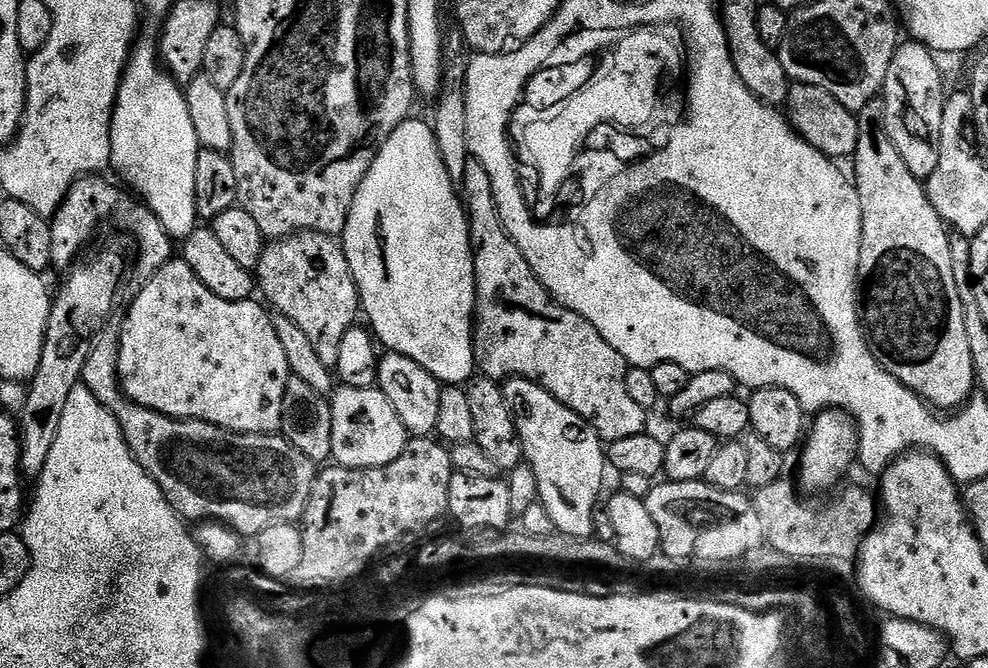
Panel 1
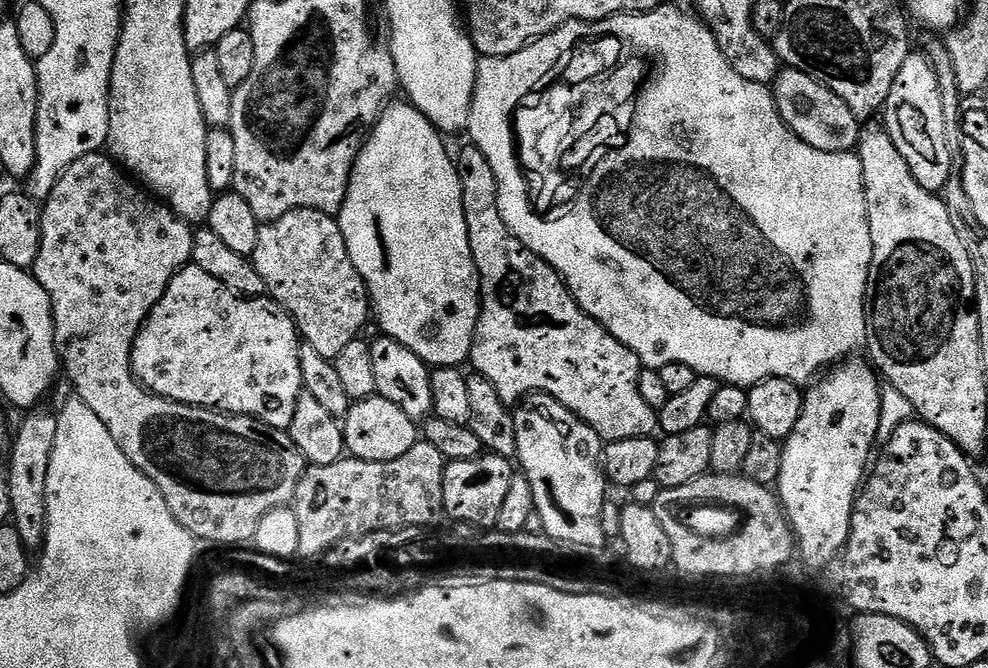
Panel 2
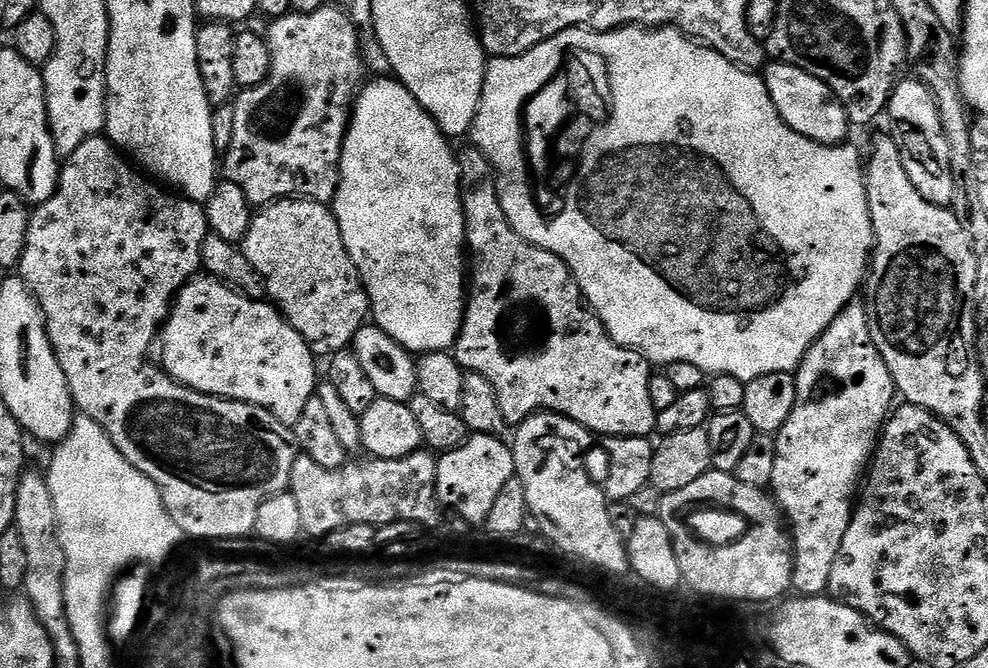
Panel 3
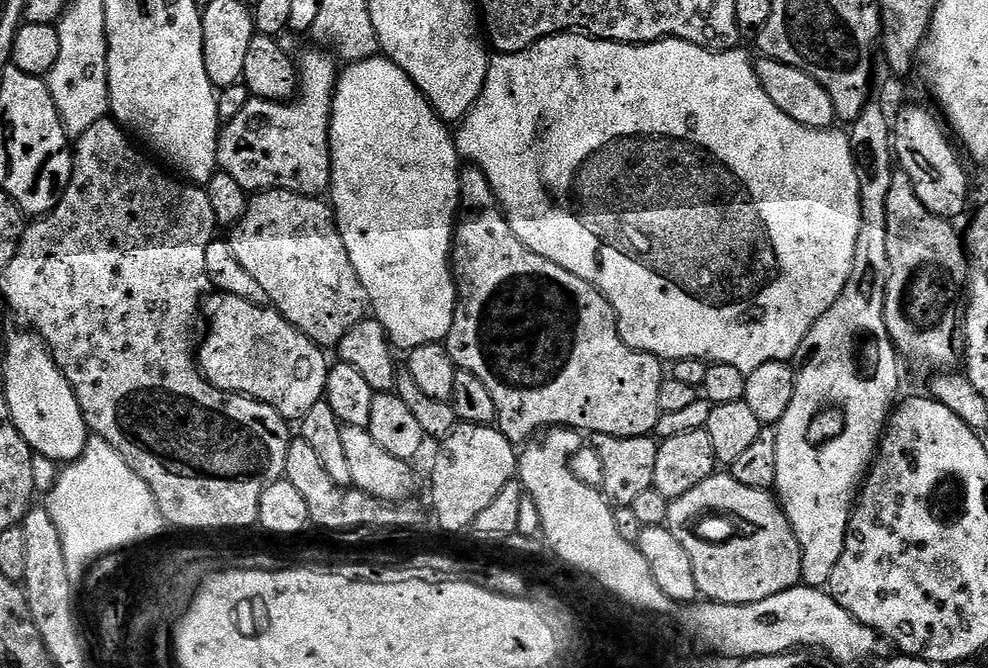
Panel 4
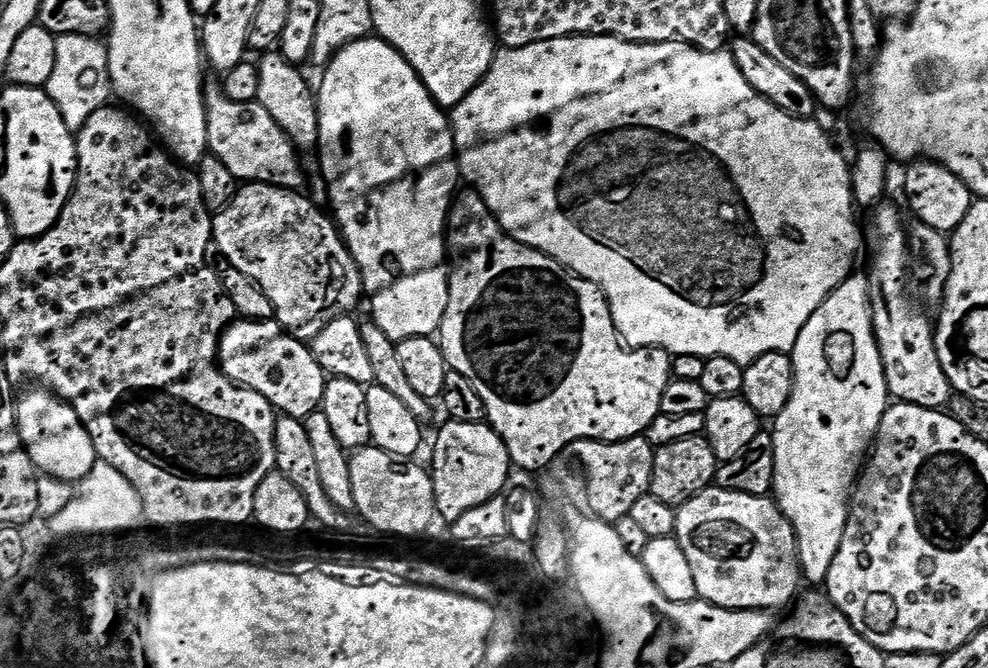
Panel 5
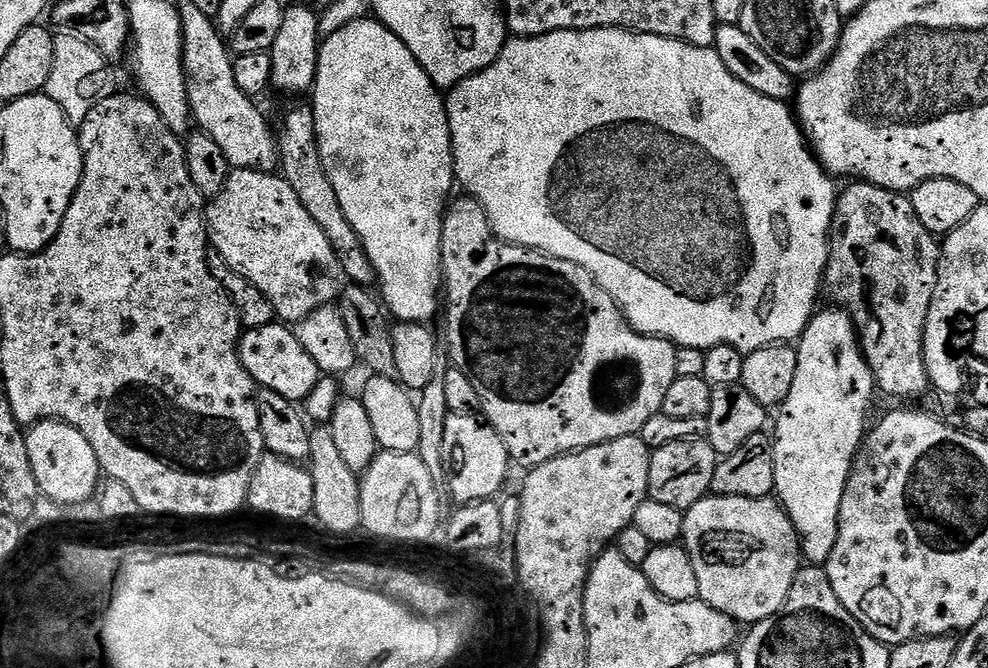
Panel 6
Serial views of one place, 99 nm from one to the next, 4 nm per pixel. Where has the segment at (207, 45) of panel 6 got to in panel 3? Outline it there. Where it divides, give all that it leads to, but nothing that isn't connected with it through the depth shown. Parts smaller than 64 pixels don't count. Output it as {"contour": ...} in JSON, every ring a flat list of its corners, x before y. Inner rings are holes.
{"contour":[[323,6,312,13,291,11,287,16,275,17,274,24,276,24,278,31,284,32,284,56,277,55,274,60,276,92,280,95,276,100,276,124,260,124,264,120,264,115,268,112,268,100,264,96,258,97,248,108,248,112,252,115,252,120,256,124,238,122,234,126,234,138,230,142,227,152,223,153,222,156,222,172,227,180,234,182,243,190,246,198,253,206,267,206,276,203,277,200,287,200,289,198,317,200,319,204,331,205,333,198,336,196,336,187,340,184,340,155,344,145,344,133,348,130,348,121,352,119,352,109,366,80,366,69,361,56,361,33,344,9,337,6]]}

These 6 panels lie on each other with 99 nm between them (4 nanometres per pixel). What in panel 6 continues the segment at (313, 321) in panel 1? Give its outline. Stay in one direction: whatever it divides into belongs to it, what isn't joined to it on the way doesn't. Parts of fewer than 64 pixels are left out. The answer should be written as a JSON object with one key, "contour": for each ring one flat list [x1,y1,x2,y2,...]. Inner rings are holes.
{"contour":[[232,168,226,178,226,186,222,186,220,193,207,201,204,222,208,226,210,244,218,248,219,253,222,254,230,267,240,274,242,278,252,283,269,300,273,306,277,321,288,326,295,326,310,314,314,314,314,310,327,308,333,302,339,301,340,293,346,287,342,262,338,262,338,254,334,254,334,246,330,246,330,242,326,239,326,234,322,234,322,226,318,226,318,222,314,222,314,218,310,218,310,213,302,207,302,202,298,202,297,196,294,195,294,190,290,190,290,182,286,182,283,176,258,168]]}

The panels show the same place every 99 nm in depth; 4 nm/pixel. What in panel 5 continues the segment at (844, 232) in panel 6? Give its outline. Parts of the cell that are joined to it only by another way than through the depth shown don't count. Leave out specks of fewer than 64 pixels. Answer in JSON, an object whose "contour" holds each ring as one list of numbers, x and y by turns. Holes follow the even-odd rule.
{"contour":[[884,202,875,209,876,212,876,253,872,256,872,272,870,271,870,287,872,293,872,325,874,326,874,334,876,335,876,341,878,342,878,350,882,354,882,366,884,367,884,373,886,374,886,386,888,387,889,397,893,401,901,404,913,404,914,406,922,406,923,408,935,408,937,410,945,407,944,403,947,402,951,396,954,396,954,389,949,384,946,374,942,370,942,362,938,362,938,350,936,349,936,338,934,335,933,321,924,314,923,310,912,301,912,296,908,293,908,252,910,253,910,236,906,231,906,224,904,228,904,220,900,217,900,212,894,205]]}

